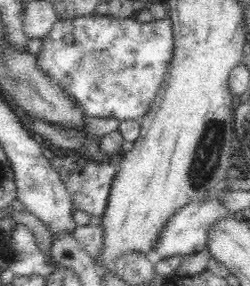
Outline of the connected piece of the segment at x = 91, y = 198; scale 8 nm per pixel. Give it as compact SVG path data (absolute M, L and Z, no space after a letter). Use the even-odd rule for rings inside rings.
M76 151L65 156L63 165L56 171L66 186L72 206L89 216L101 217L117 167L118 160L114 163L98 163Z

